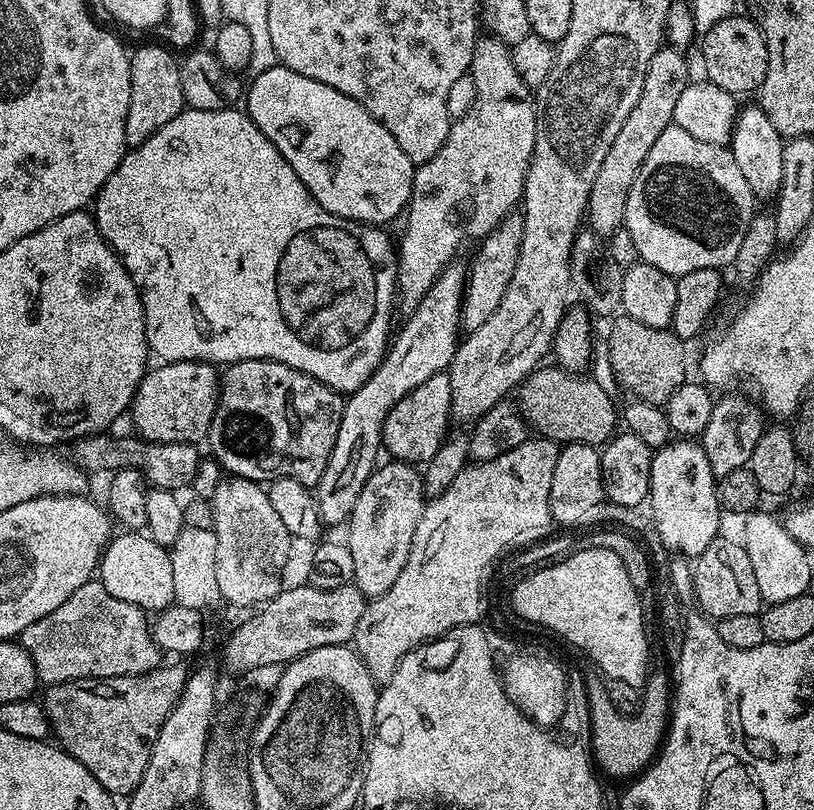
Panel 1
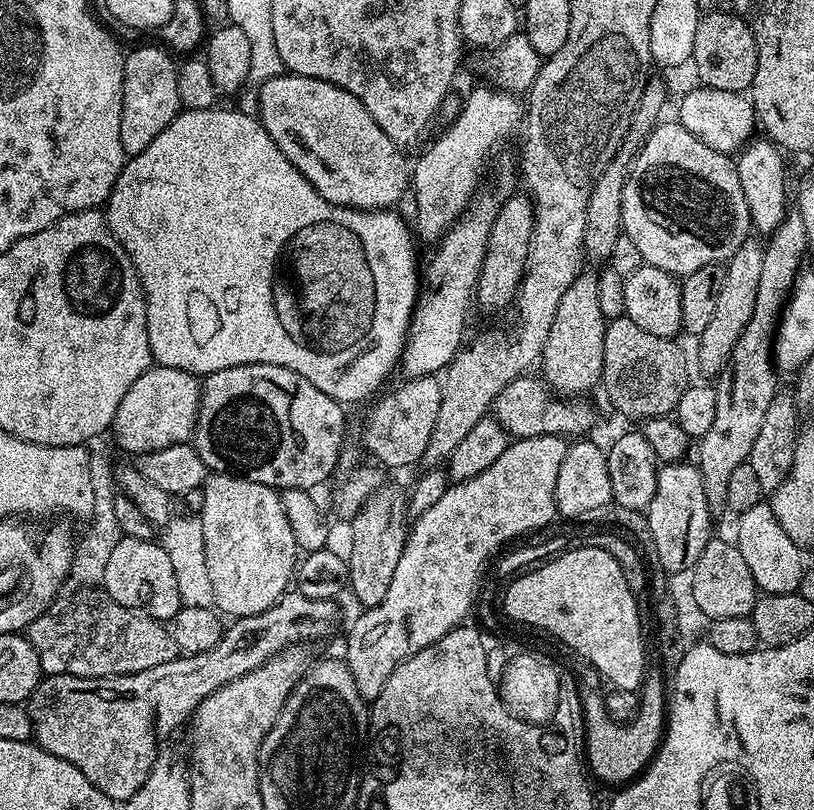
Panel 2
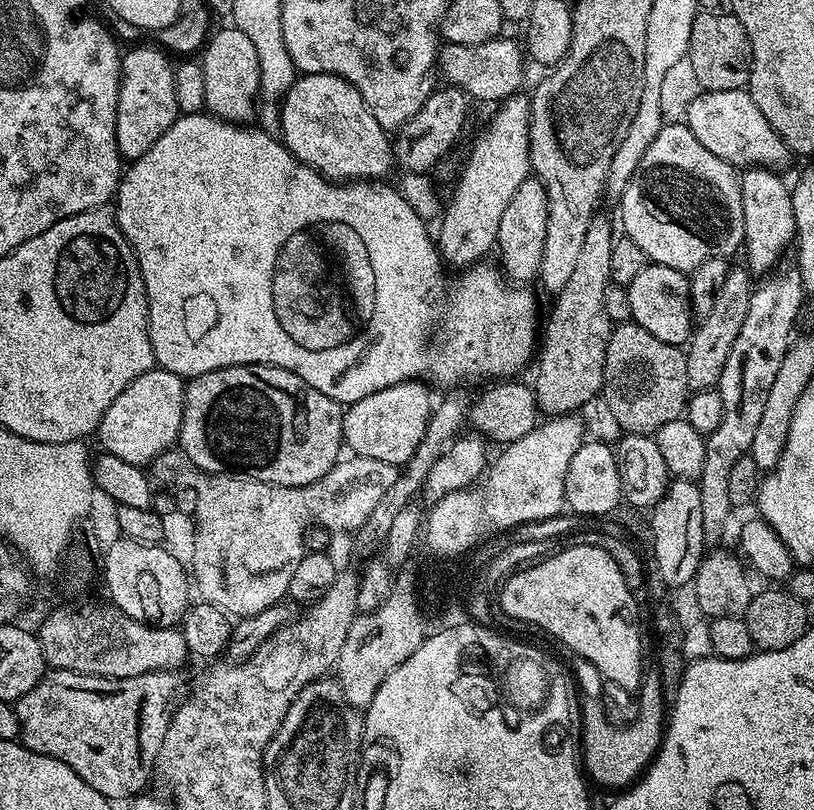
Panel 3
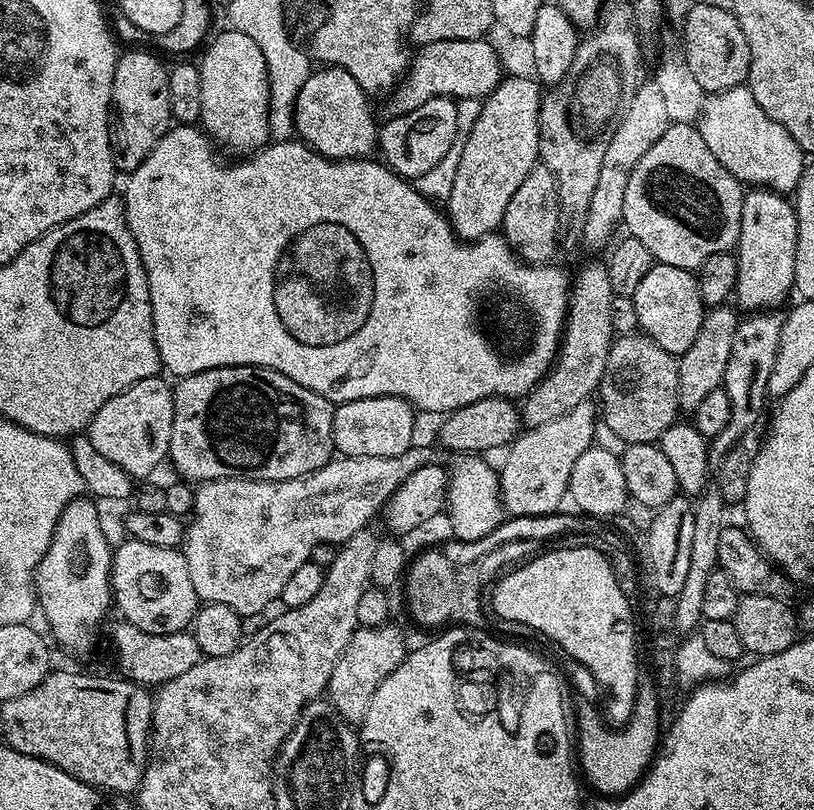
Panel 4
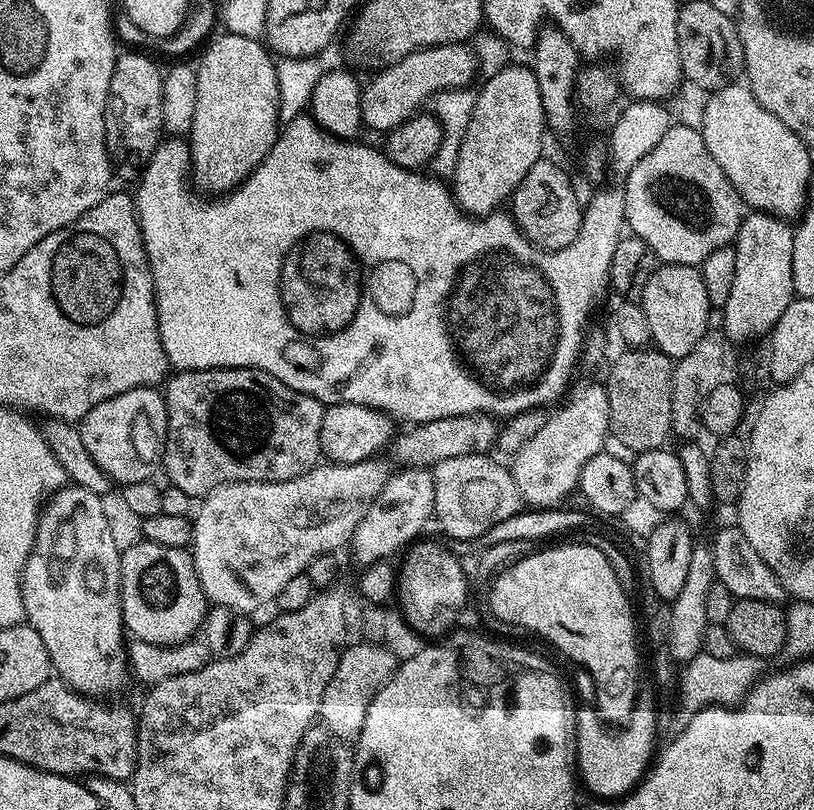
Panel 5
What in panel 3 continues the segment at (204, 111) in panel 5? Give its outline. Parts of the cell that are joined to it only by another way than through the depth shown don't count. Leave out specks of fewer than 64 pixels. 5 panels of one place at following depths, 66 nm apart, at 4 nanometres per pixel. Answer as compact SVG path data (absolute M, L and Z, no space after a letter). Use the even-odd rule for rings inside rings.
M234 26L227 27L221 32L213 31L202 49L202 67L206 78L204 106L211 115L219 116L221 120L247 125L256 115L260 94L258 54L250 43L250 38L246 38L242 30Z

